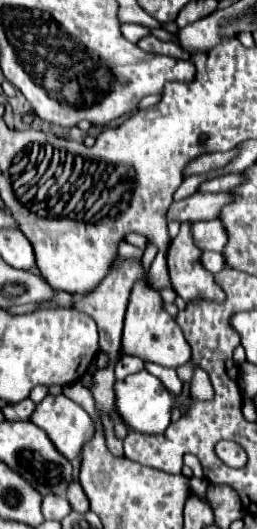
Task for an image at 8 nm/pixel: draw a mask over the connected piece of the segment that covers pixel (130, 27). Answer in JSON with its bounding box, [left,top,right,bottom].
[121,24,151,44]

